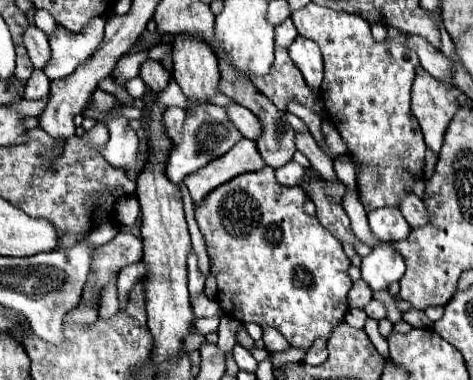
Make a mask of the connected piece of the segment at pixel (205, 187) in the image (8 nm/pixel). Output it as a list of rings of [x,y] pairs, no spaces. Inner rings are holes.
[[[242,138],[234,150],[228,150],[222,158],[216,158],[210,162],[210,166],[198,170],[198,174],[190,174],[190,178],[184,178],[184,184],[190,190],[190,196],[194,202],[200,202],[220,184],[232,180],[238,174],[244,172],[256,172],[262,170],[266,164],[262,162],[262,156],[258,154],[256,142]]]

